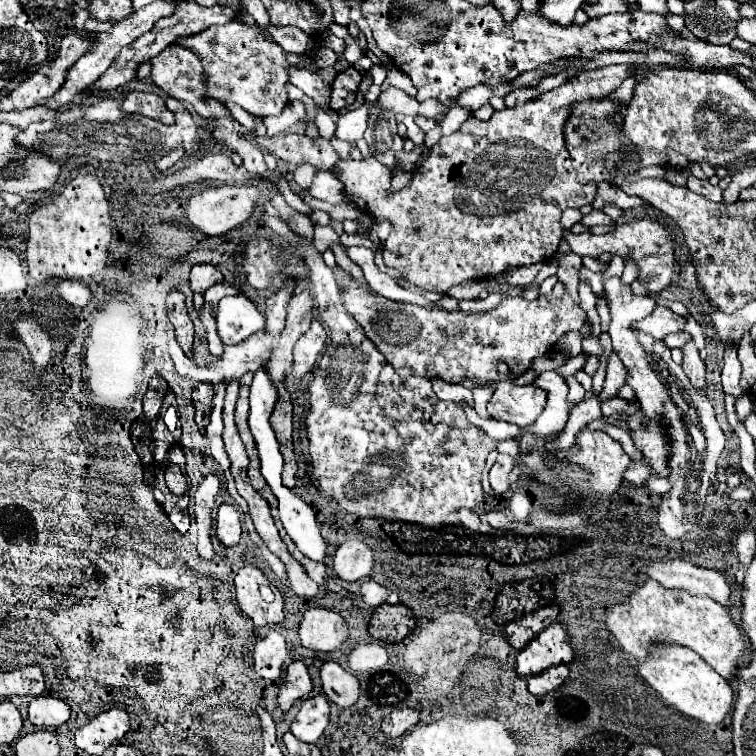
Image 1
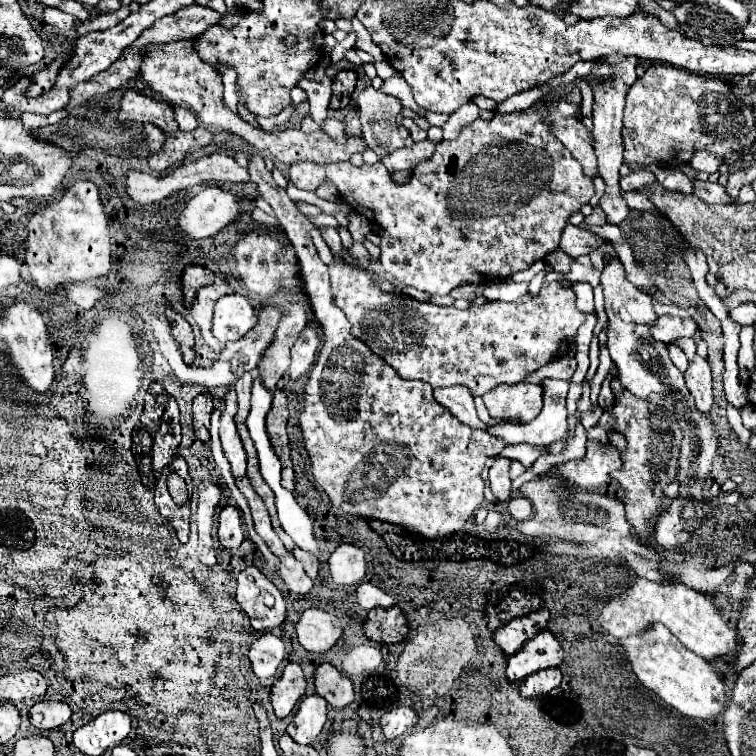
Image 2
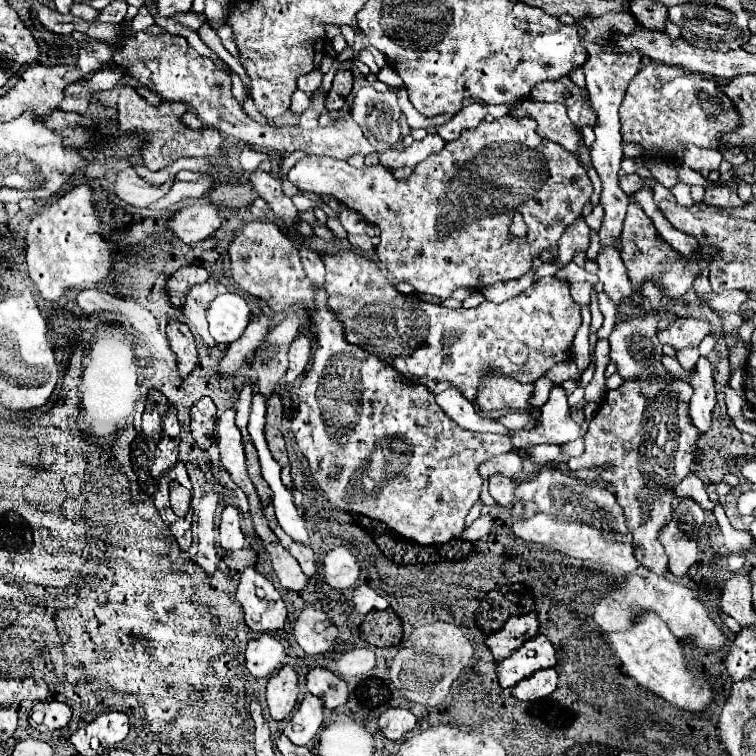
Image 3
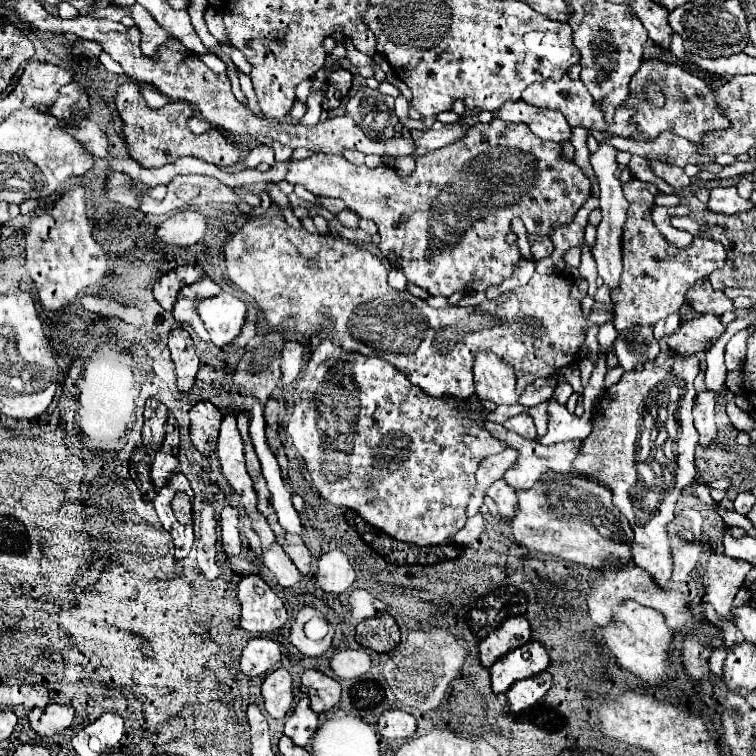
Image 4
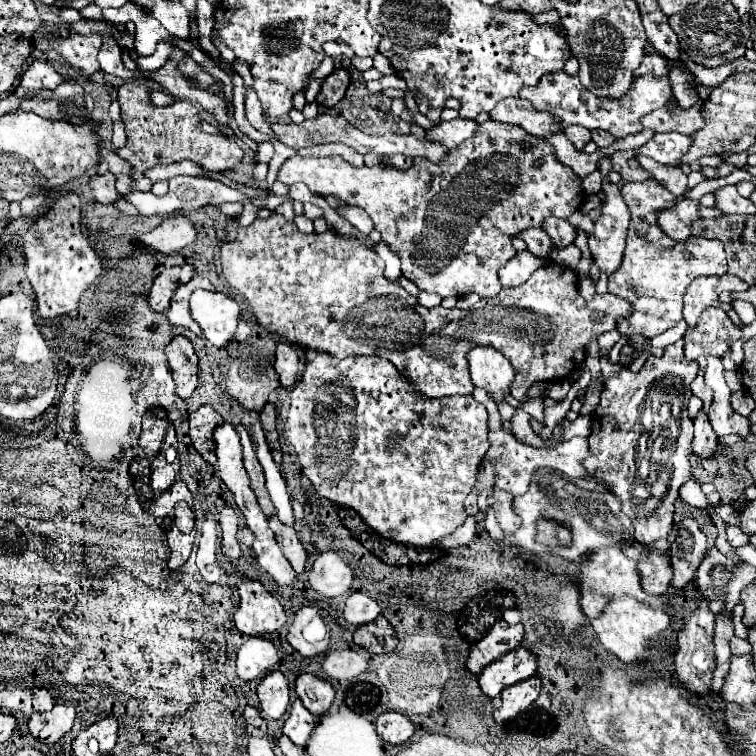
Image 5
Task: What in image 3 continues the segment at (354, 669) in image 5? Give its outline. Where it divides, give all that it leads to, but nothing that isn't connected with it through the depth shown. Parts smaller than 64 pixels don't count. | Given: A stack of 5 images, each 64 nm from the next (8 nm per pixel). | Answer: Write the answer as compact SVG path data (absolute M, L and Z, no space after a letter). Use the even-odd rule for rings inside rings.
M358 648L344 652L336 660L336 672L340 678L350 678L350 676L360 676L368 670L372 670L376 664L376 656L370 648Z

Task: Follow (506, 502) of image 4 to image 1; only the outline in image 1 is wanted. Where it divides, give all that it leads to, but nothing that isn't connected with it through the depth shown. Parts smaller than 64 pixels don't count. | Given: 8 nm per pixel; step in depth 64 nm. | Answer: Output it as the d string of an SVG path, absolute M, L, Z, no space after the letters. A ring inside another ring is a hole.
M498 454L498 460L494 462L494 466L490 468L490 486L494 490L494 494L498 498L504 498L508 496L508 490L510 490L510 482L508 482L508 474L510 470L514 468L516 460L512 456L506 456L506 454Z

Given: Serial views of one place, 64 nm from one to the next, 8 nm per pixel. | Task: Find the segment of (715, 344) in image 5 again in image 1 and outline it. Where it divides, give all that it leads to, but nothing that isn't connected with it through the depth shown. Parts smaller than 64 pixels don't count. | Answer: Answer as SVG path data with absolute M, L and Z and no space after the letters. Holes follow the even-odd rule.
M658 306L654 308L652 316L646 316L644 320L640 320L640 324L636 324L636 328L644 330L646 334L650 334L652 338L658 338L658 340L664 340L668 334L674 334L674 332L682 332L682 326L684 326L684 318L674 314L672 310L668 310L666 306Z

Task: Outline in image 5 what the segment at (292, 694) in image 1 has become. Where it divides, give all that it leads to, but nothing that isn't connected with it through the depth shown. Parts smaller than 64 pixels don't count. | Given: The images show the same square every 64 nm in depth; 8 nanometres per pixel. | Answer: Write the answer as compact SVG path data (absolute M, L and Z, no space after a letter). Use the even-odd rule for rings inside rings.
M270 672L256 688L258 700L260 700L260 710L268 718L282 718L282 714L288 708L290 694L288 694L288 680L280 672Z

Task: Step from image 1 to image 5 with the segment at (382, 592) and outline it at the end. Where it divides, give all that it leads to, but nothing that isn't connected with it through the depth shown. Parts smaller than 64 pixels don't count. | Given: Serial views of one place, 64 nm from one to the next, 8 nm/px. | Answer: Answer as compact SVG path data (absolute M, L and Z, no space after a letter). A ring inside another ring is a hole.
M352 592L346 598L346 606L344 606L344 620L352 626L360 626L360 624L368 624L372 622L378 614L380 614L380 606L378 602L374 602L370 596L362 594L362 592Z

